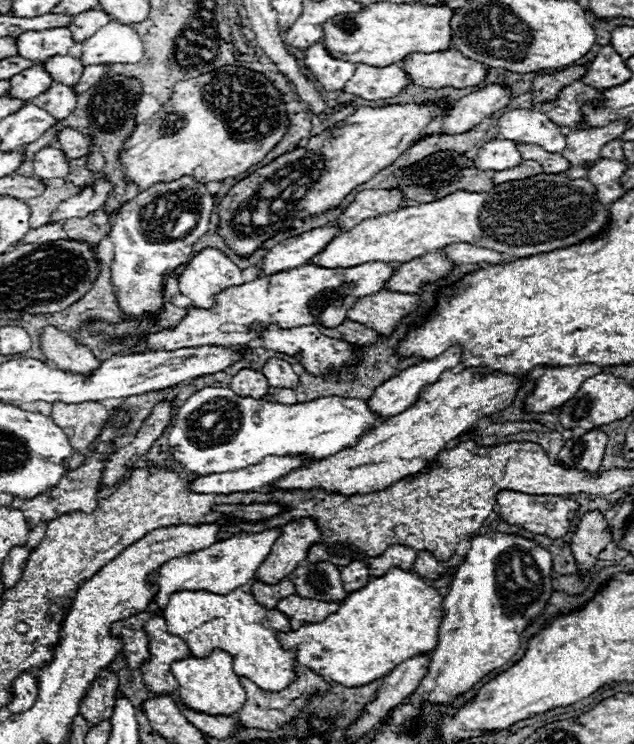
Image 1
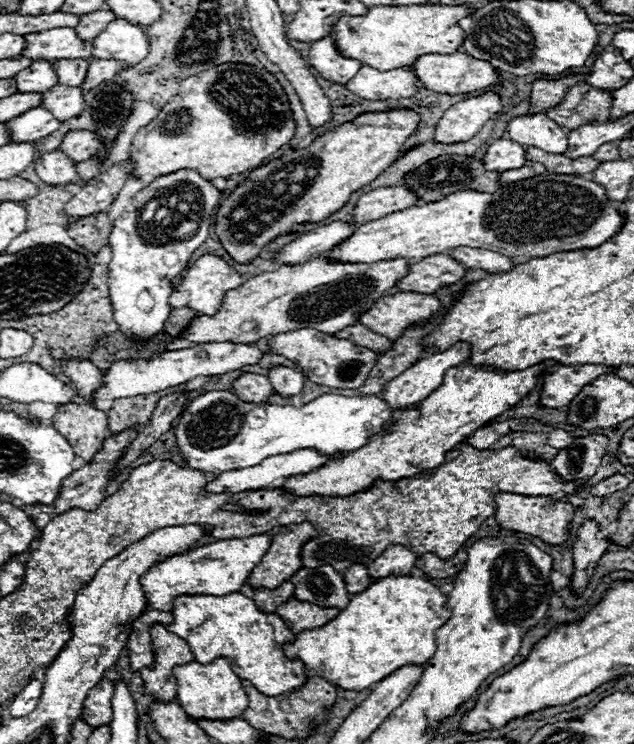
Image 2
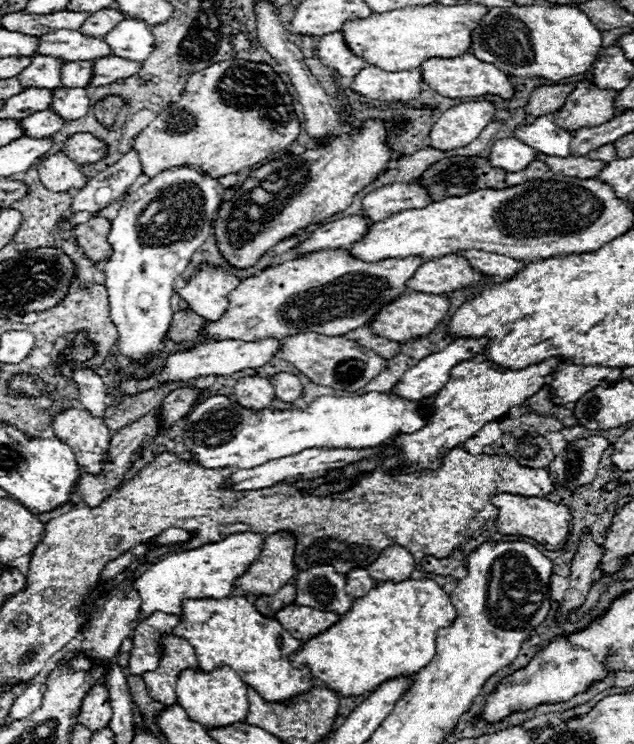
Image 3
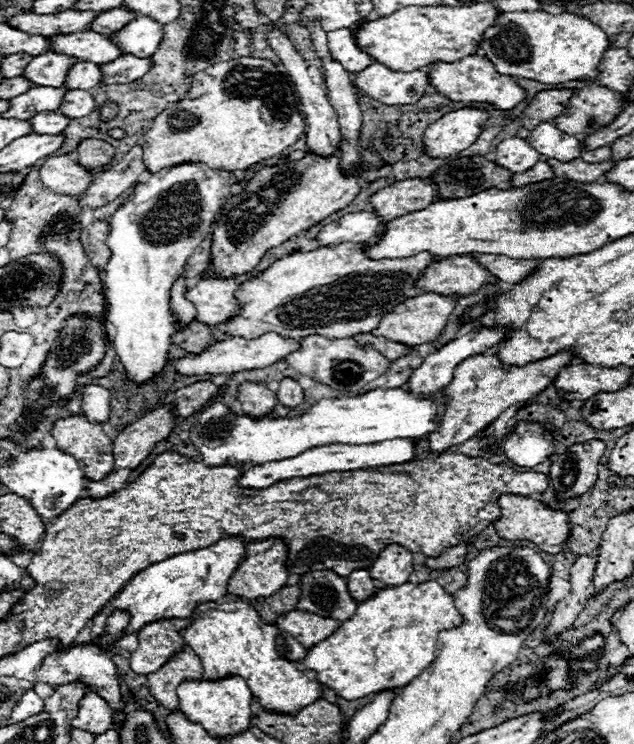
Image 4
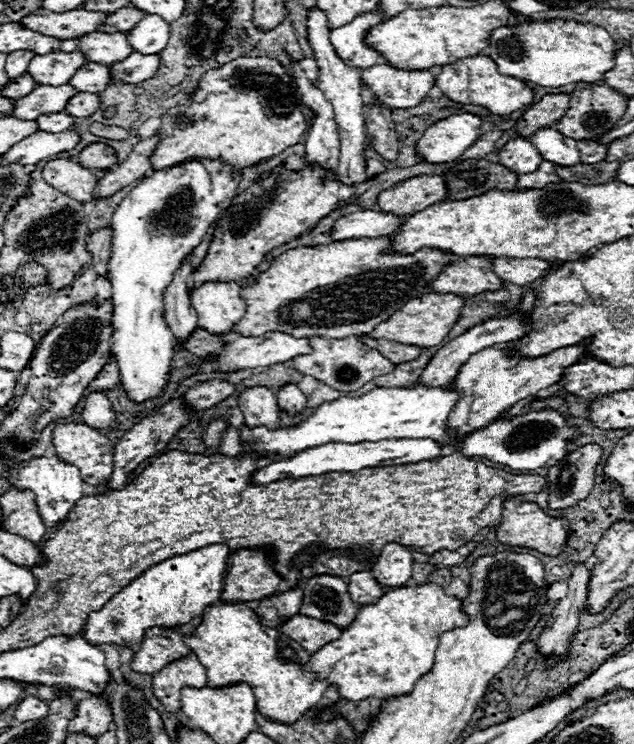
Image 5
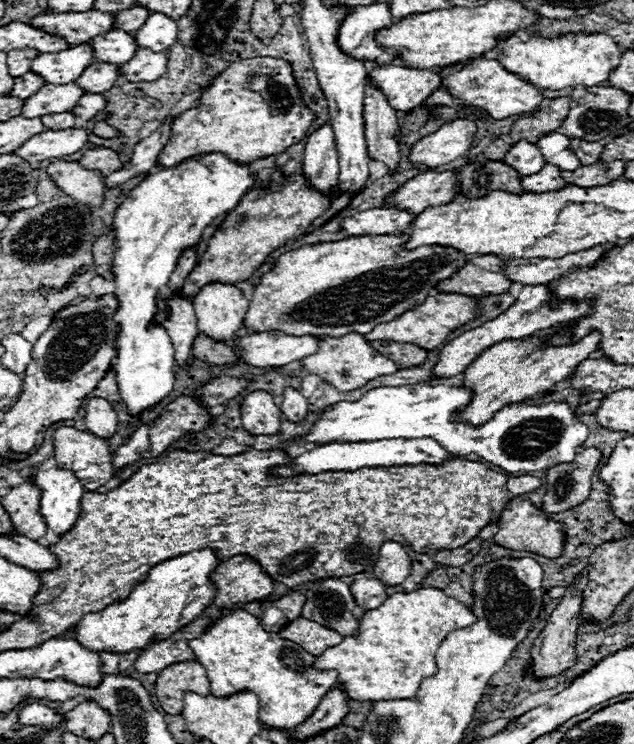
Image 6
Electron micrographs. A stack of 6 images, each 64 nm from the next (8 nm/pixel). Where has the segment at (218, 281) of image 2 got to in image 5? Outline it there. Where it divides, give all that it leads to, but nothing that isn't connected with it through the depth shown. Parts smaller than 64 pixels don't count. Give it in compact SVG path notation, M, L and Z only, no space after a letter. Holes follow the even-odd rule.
M206 282L190 292L192 306L198 314L198 324L212 334L228 334L242 320L246 302L240 298L236 282Z

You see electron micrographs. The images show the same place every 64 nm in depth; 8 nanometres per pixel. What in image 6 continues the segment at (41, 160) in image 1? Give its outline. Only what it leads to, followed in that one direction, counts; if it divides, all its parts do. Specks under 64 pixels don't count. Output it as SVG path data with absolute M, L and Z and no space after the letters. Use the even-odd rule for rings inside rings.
M58 160L48 166L48 174L56 182L56 186L68 196L72 196L76 202L90 206L104 204L104 178L98 176L94 170L86 170L78 162Z

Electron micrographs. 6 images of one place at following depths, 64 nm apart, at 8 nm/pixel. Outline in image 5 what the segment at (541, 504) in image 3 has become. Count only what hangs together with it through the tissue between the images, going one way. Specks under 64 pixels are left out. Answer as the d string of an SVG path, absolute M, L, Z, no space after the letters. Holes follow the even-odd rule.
M508 496L504 500L502 522L496 528L496 538L508 546L534 548L546 556L558 556L564 550L564 544L568 538L568 522L562 518L552 518L544 514L536 502L528 502L524 500L524 496L514 496L514 498Z

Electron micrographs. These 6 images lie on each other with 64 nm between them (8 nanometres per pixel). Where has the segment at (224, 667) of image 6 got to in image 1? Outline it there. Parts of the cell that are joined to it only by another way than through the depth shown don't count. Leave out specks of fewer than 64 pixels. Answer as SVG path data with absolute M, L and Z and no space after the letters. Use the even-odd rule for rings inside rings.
M240 588L226 596L212 592L176 592L162 612L168 632L180 636L188 644L192 656L208 658L214 650L224 650L234 658L234 672L250 678L266 692L280 692L296 680L296 660L292 652L282 650L276 638L276 632L290 632L288 618L278 610L262 608L252 594Z

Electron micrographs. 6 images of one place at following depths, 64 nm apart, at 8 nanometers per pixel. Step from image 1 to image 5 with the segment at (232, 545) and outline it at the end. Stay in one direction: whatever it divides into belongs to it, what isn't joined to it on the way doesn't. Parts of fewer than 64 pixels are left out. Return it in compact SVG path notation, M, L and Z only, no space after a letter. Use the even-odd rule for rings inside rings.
M212 544L188 554L172 556L154 568L148 568L136 582L128 584L102 610L92 612L82 628L82 636L92 644L130 646L142 644L148 628L176 628L200 616L208 606L216 604L224 586L228 546Z

